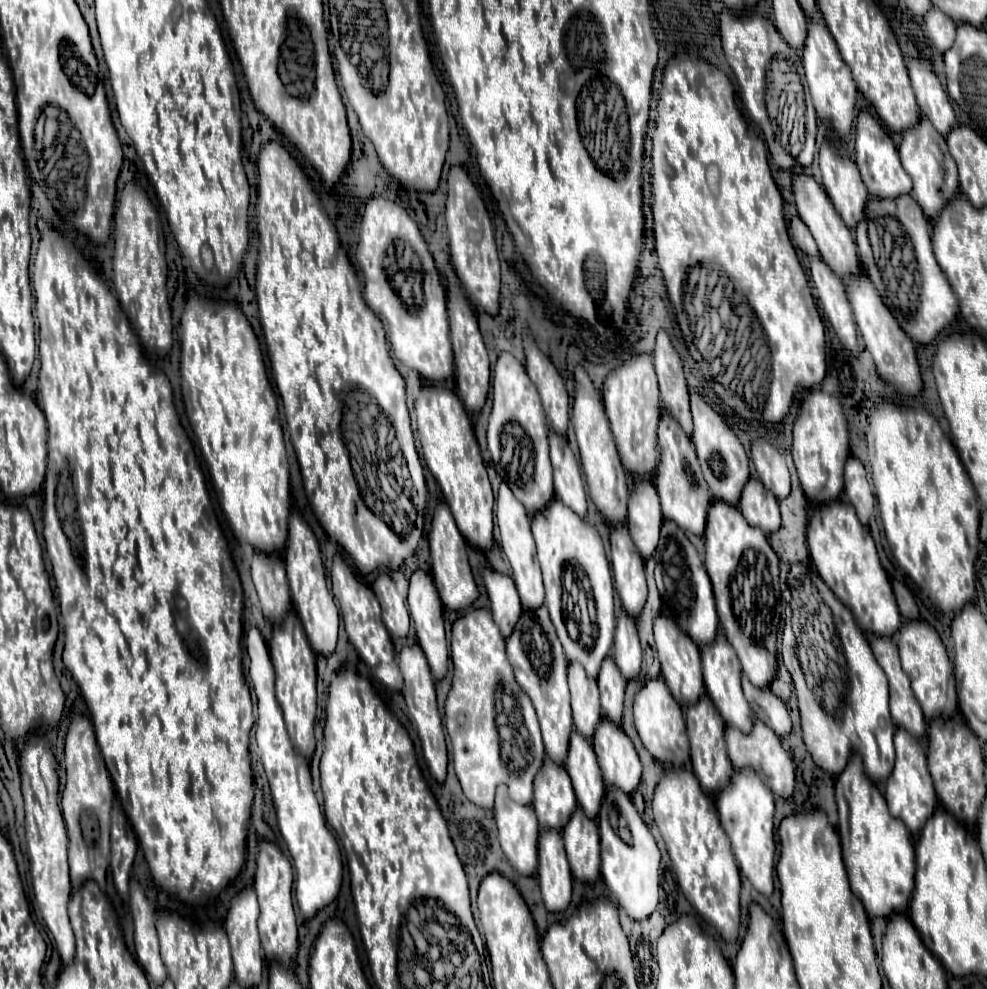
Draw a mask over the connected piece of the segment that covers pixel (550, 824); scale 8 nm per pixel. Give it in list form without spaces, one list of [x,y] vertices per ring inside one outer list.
[[[549,760],[543,762],[541,772],[535,778],[533,808],[541,828],[565,828],[573,810],[577,808],[577,800],[569,782],[569,774],[563,766],[555,766]]]

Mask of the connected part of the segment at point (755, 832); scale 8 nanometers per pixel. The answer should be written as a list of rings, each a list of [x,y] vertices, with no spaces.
[[[745,768],[733,774],[733,782],[717,798],[717,810],[723,830],[731,840],[735,862],[741,874],[765,896],[773,894],[773,856],[775,856],[775,834],[773,834],[773,812],[775,798],[761,778]]]

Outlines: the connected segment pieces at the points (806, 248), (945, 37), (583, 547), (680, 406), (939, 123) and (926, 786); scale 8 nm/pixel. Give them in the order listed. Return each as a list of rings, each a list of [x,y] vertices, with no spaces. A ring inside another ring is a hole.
[[[799,216],[791,218],[789,230],[791,230],[791,240],[793,240],[793,244],[795,244],[801,252],[805,252],[809,258],[817,258],[817,256],[819,256],[819,250],[817,250],[817,244],[815,244],[813,236],[811,236],[809,228],[805,226],[805,222],[803,222]]]
[[[931,8],[931,10],[927,12],[927,16],[925,16],[925,26],[927,26],[927,32],[929,32],[929,38],[931,38],[933,46],[935,46],[939,52],[949,50],[949,46],[951,46],[953,40],[955,40],[957,24],[955,24],[947,14],[943,14],[941,10]]]
[[[551,500],[551,504],[539,512],[533,522],[531,522],[531,530],[533,530],[533,538],[537,544],[537,558],[543,570],[543,584],[545,584],[545,606],[549,610],[549,618],[557,630],[557,636],[563,644],[565,656],[567,656],[567,630],[565,630],[565,620],[563,620],[563,612],[561,612],[561,576],[563,576],[563,566],[565,564],[577,564],[581,566],[581,570],[585,572],[585,576],[589,578],[591,584],[591,592],[597,604],[597,640],[593,644],[591,650],[587,650],[587,656],[581,656],[579,662],[585,668],[589,678],[597,676],[597,670],[601,666],[601,660],[605,656],[609,656],[611,646],[613,646],[613,632],[615,632],[615,614],[613,614],[613,576],[611,576],[611,568],[609,562],[605,558],[605,550],[603,550],[603,542],[597,534],[597,530],[583,522],[575,512],[571,512],[561,500]]]
[[[661,330],[657,334],[653,366],[657,372],[657,380],[659,380],[663,410],[669,412],[681,424],[681,428],[685,430],[687,436],[691,436],[693,422],[691,422],[691,412],[689,412],[687,382],[685,382],[679,354],[671,346],[671,340],[665,330]]]
[[[909,58],[907,60],[907,70],[909,70],[909,80],[915,90],[917,104],[921,108],[921,114],[927,116],[935,130],[943,136],[949,134],[949,130],[955,128],[955,112],[949,102],[947,92],[943,90],[939,78],[929,66],[923,66],[923,62]]]
[[[897,728],[893,742],[895,742],[895,768],[893,768],[891,778],[887,780],[885,800],[889,806],[889,814],[893,814],[893,818],[903,820],[907,830],[913,836],[917,836],[921,832],[921,826],[933,814],[935,804],[937,804],[933,782],[931,782],[929,770],[927,770],[927,756],[925,756],[923,748],[919,746],[919,742],[907,730]]]

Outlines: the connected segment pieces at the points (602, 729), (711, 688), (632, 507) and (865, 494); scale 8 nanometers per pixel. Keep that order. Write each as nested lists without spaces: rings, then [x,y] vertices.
[[[603,718],[593,736],[593,750],[605,786],[615,786],[625,794],[633,794],[641,778],[641,762],[627,734]]]
[[[719,634],[711,646],[701,648],[701,662],[703,662],[703,680],[705,680],[705,690],[709,698],[713,698],[713,704],[717,706],[717,712],[721,718],[725,718],[727,726],[739,728],[743,734],[751,732],[751,722],[753,722],[753,712],[749,710],[749,704],[745,702],[743,690],[741,690],[741,666],[735,650],[729,646],[727,638]]]
[[[641,478],[635,480],[629,498],[627,530],[641,558],[649,558],[655,552],[661,524],[663,524],[663,516],[655,486],[649,480],[641,480]]]
[[[849,456],[845,462],[845,496],[853,504],[859,522],[867,526],[873,506],[875,506],[875,496],[873,490],[867,482],[867,472],[861,464],[861,460]]]

